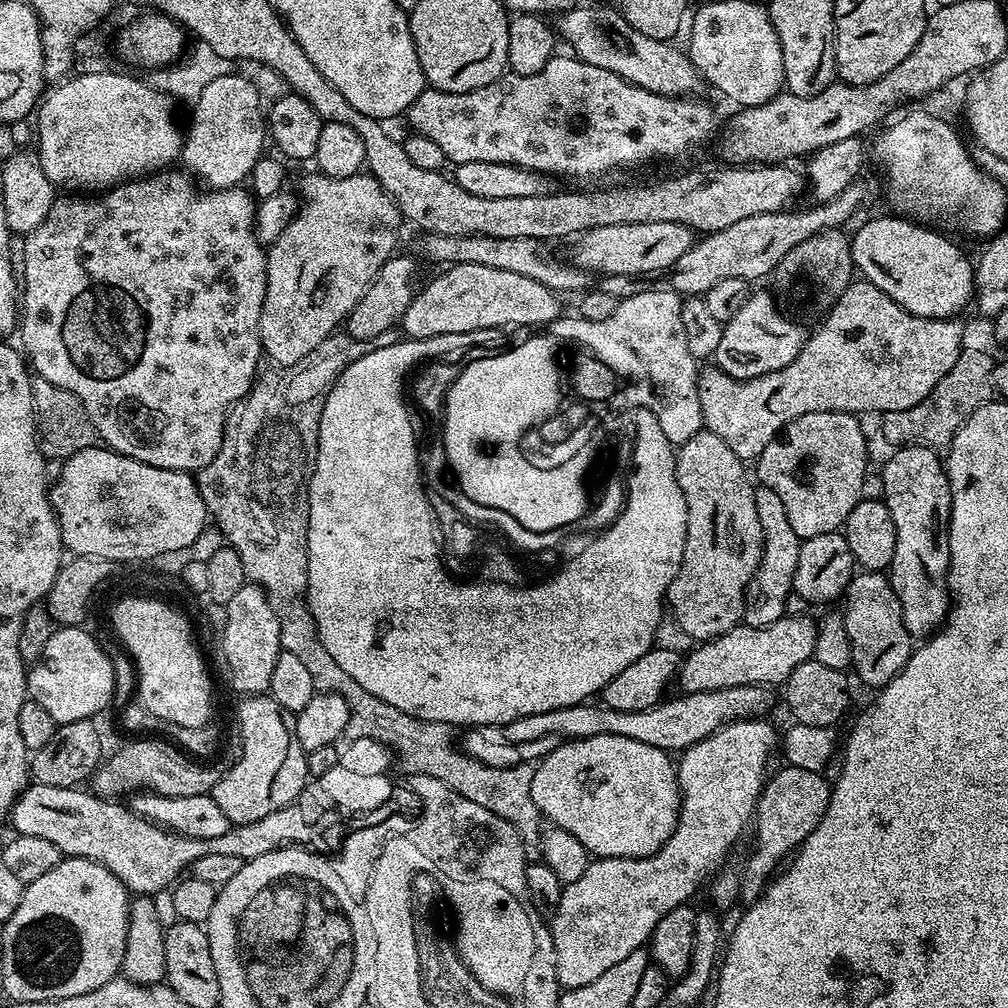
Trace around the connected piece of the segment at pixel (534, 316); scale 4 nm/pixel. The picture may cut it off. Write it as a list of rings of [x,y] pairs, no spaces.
[[[454,264],[441,272],[444,273],[434,277],[424,289],[421,287],[413,295],[410,306],[406,306],[402,332],[409,340],[438,338],[438,334],[466,334],[466,330],[524,328],[527,324],[548,326],[562,315],[561,297],[542,286],[542,282],[526,278],[526,274],[473,264]]]

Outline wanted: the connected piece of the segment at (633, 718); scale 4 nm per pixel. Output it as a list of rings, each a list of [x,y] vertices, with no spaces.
[[[759,684],[734,686],[713,692],[689,692],[679,694],[673,700],[665,698],[637,712],[614,710],[596,702],[585,702],[566,706],[562,710],[550,710],[546,714],[530,714],[509,724],[478,724],[469,727],[465,731],[468,733],[464,736],[463,751],[477,764],[514,767],[516,764],[539,761],[571,740],[594,738],[594,734],[610,734],[634,738],[634,742],[646,742],[646,746],[658,746],[663,752],[679,754],[732,720],[763,717],[768,708],[768,692],[767,687]]]

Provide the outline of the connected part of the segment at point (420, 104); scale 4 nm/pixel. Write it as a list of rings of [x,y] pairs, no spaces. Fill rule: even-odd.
[[[572,54],[560,55],[553,55],[552,60],[546,62],[546,66],[542,66],[542,70],[538,70],[538,74],[530,74],[529,76],[505,74],[494,82],[490,82],[490,86],[482,86],[473,92],[443,92],[431,86],[425,87],[424,92],[418,94],[418,98],[414,98],[414,102],[409,106],[406,121],[408,120],[409,126],[412,127],[411,131],[415,135],[430,138],[430,142],[438,145],[442,149],[445,161],[451,162],[453,165],[462,162],[506,162],[519,168],[529,168],[535,172],[545,173],[552,178],[577,176],[580,180],[588,180],[591,176],[600,176],[603,172],[612,172],[615,168],[622,167],[623,164],[644,164],[647,160],[658,159],[659,156],[684,156],[691,148],[696,148],[699,144],[706,143],[712,135],[712,139],[717,135],[716,112],[710,105],[696,100],[700,98],[654,94],[650,90],[642,90],[638,86],[626,82],[610,70],[602,70],[602,66],[590,66],[590,62],[577,60]]]

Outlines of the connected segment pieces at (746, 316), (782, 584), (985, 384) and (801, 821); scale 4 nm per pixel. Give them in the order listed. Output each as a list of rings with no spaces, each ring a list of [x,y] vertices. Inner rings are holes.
[[[753,291],[742,310],[723,325],[714,364],[735,380],[758,378],[762,374],[782,370],[782,366],[790,366],[790,362],[794,362],[803,350],[805,339],[806,331],[802,325],[776,312],[775,302],[766,293]]]
[[[757,487],[754,506],[758,506],[758,522],[762,522],[764,549],[756,573],[752,575],[744,595],[743,623],[761,628],[778,622],[786,614],[786,598],[793,592],[794,566],[798,566],[801,539],[798,534],[794,534],[790,518],[786,518],[786,510],[782,507],[778,494],[774,494],[774,490]]]
[[[970,348],[961,351],[958,362],[950,366],[946,378],[942,378],[942,382],[938,382],[938,386],[934,386],[930,395],[922,402],[918,402],[918,406],[910,410],[889,412],[883,417],[884,436],[892,446],[921,444],[922,447],[933,450],[947,449],[952,443],[954,434],[968,421],[970,414],[974,414],[976,408],[982,407],[993,399],[994,356],[988,352],[979,352],[976,348]]]
[[[789,764],[765,781],[754,817],[754,848],[740,868],[739,903],[743,907],[748,907],[760,899],[769,880],[779,869],[780,860],[799,849],[805,838],[825,817],[831,797],[832,787],[821,772],[803,770]]]

